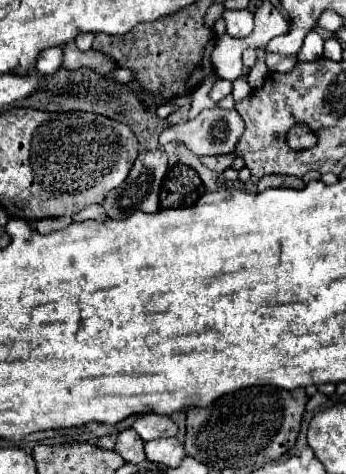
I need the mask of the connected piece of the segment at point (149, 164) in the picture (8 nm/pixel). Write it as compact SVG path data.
M151 150L145 154L139 154L135 160L135 166L131 168L129 176L125 178L125 184L121 184L119 188L111 190L105 194L105 200L101 204L101 208L107 212L107 218L111 220L121 220L131 216L133 212L141 210L147 214L153 214L159 210L159 188L161 188L161 180L167 172L167 154L161 150Z

